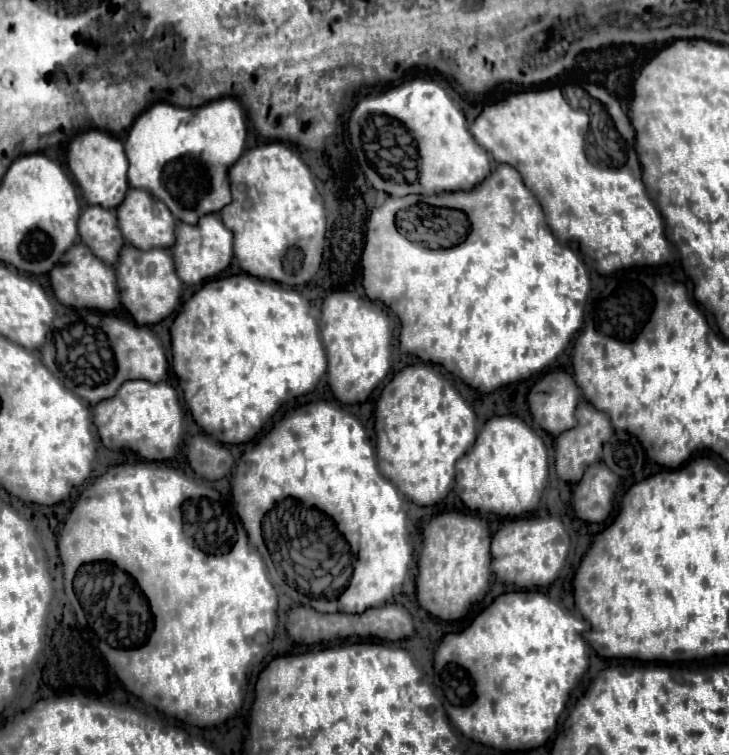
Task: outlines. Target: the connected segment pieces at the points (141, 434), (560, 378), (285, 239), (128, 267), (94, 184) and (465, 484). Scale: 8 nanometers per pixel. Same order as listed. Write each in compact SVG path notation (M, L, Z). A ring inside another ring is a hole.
M126 380L114 400L102 400L94 408L94 424L106 448L130 448L142 458L168 460L176 454L182 440L182 408L176 390L168 382Z
M552 370L548 374L544 374L528 392L528 408L536 420L536 424L540 424L544 430L548 430L552 436L558 436L562 430L568 430L574 426L574 410L578 406L580 400L580 390L574 382L574 378L568 372L562 370Z
M270 142L270 144L262 144L246 150L234 162L234 166L230 166L228 178L232 188L232 202L220 210L220 216L224 226L234 234L234 258L240 264L240 268L252 276L274 280L288 286L300 286L312 280L312 276L318 272L322 262L322 248L326 238L326 216L324 216L322 196L316 190L316 184L312 180L308 166L284 144ZM288 248L304 250L304 264L296 274L288 274L282 266L282 256L286 254Z
M124 244L114 268L116 268L116 284L120 290L120 300L138 324L156 324L166 316L170 316L178 306L182 282L176 276L172 254L168 248L166 250L154 248L144 252L130 244Z
M88 130L76 134L68 144L68 168L72 176L76 178L82 198L88 204L98 204L102 208L116 208L128 190L128 158L124 154L124 146L118 138L114 138L110 132L104 130Z
M492 416L490 420L486 420L482 430L478 432L474 446L462 458L458 458L454 488L460 500L468 508L514 518L536 510L540 502L540 494L546 484L546 476L548 476L548 456L546 456L546 446L542 438L534 434L534 430L526 422L522 422L518 416Z

